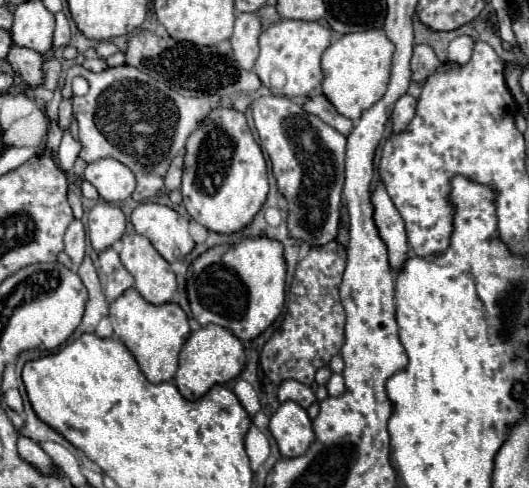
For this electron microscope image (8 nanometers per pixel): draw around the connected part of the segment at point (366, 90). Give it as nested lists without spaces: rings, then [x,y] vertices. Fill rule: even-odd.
[[[383,29],[349,33],[327,47],[327,51],[321,57],[323,69],[321,91],[343,117],[359,121],[363,111],[367,111],[373,103],[377,103],[385,95],[393,51],[395,45],[391,43],[391,39],[387,39]]]

